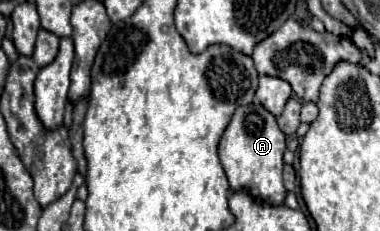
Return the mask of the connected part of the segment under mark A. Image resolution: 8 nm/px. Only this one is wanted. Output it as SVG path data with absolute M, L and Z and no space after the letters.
M257 100L235 110L219 142L219 160L225 168L231 190L247 186L251 188L251 194L255 194L255 198L263 198L271 204L283 204L287 194L283 186L283 152L285 134L279 130L277 118Z

